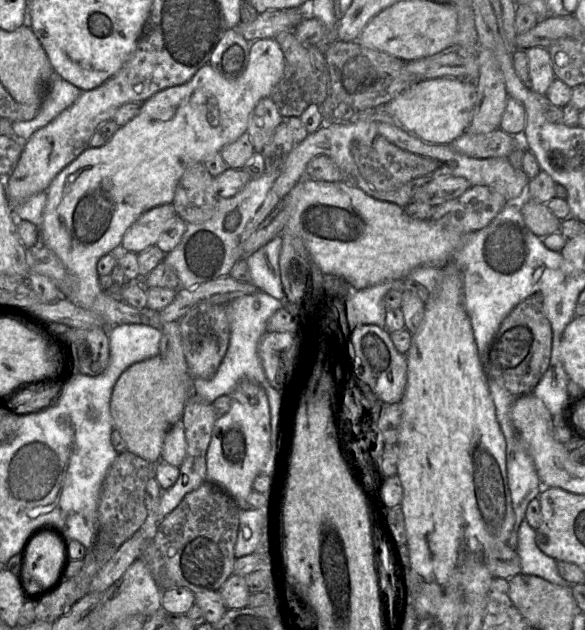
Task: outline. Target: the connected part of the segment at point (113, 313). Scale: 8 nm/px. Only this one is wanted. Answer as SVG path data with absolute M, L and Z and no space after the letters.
M274 38L257 39L250 44L248 65L245 72L239 78L235 80L228 80L209 63L202 66L188 82L163 89L144 101L139 114L125 125L120 126L107 143L100 147L88 146L81 154L78 155L77 158L75 158L56 175L46 190L47 202L43 212L43 222L39 229L42 243L54 252L61 259L68 271L78 279L77 289L72 291L72 293L68 296L62 297L75 301L84 309L94 311L102 318L103 322L108 327L121 324L144 324L160 330L164 324L169 323L161 320L159 311L152 310L148 307L134 308L122 299L114 298L110 294L105 293L100 286L100 276L96 270L97 262L103 255L107 253L115 253L121 249L120 246L124 234L144 212L160 205L172 203L176 186L187 168L196 163L203 163L208 156L217 152L220 153L223 147L237 140L243 133L247 133L250 113L261 99L264 97L270 97L273 88L283 77L285 69L286 61L284 53L276 40Z

